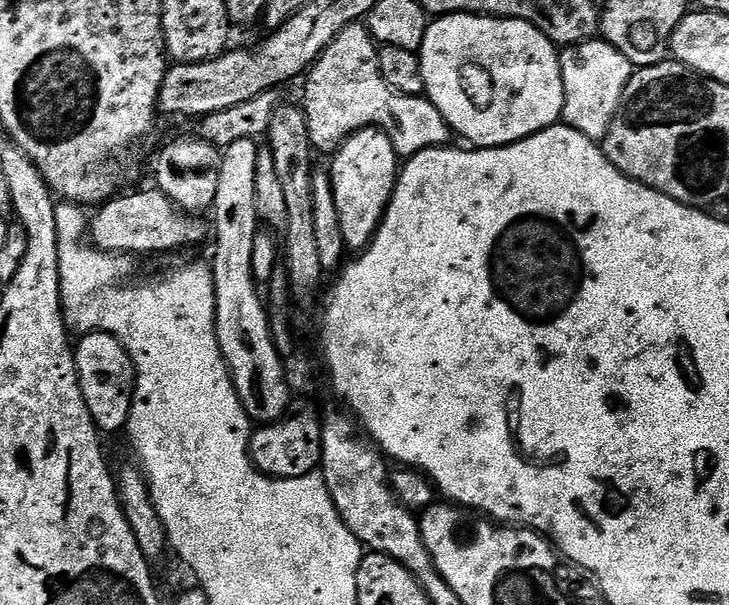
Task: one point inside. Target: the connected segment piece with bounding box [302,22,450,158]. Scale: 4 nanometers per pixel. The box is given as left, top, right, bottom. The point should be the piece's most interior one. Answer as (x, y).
(345, 92)

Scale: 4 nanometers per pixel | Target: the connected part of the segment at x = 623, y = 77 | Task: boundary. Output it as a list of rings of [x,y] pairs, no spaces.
[[[603,38],[574,44],[560,52],[560,69],[564,87],[563,123],[586,138],[600,142],[610,130],[610,122],[620,108],[620,99],[633,74],[632,63]]]

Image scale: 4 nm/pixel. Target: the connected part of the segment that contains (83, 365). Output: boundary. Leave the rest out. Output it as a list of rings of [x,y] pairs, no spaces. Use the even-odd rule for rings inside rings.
[[[89,332],[81,335],[79,340],[80,345],[77,343],[74,348],[76,373],[88,413],[92,415],[92,421],[101,433],[116,432],[119,428],[121,431],[126,424],[125,396],[129,391],[130,377],[134,372],[132,361],[128,359],[128,351],[113,336],[105,332]]]

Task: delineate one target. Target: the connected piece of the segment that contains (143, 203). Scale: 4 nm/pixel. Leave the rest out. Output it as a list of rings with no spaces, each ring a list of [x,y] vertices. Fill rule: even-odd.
[[[158,190],[152,192],[132,192],[117,194],[111,200],[95,209],[96,217],[90,220],[90,240],[101,252],[109,254],[128,254],[148,256],[151,252],[176,252],[179,248],[192,248],[204,240],[204,224],[199,215],[180,211],[175,204]]]

